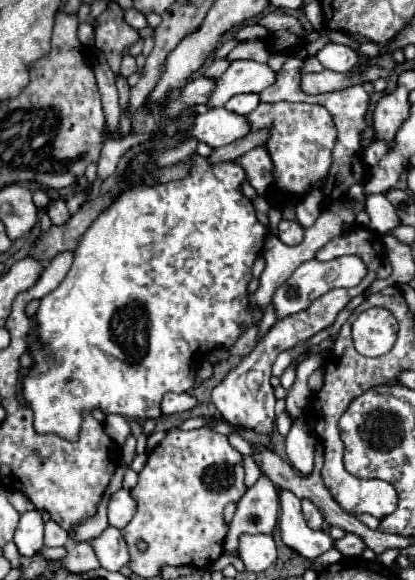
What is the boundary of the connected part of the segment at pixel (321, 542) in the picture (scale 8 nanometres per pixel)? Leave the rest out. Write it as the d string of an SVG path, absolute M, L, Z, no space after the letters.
M279 489L279 499L281 499L281 517L279 517L281 541L289 549L293 549L297 555L305 559L315 559L325 551L329 551L329 547L333 547L333 539L327 533L315 531L307 525L301 513L299 497L295 497L285 489Z

